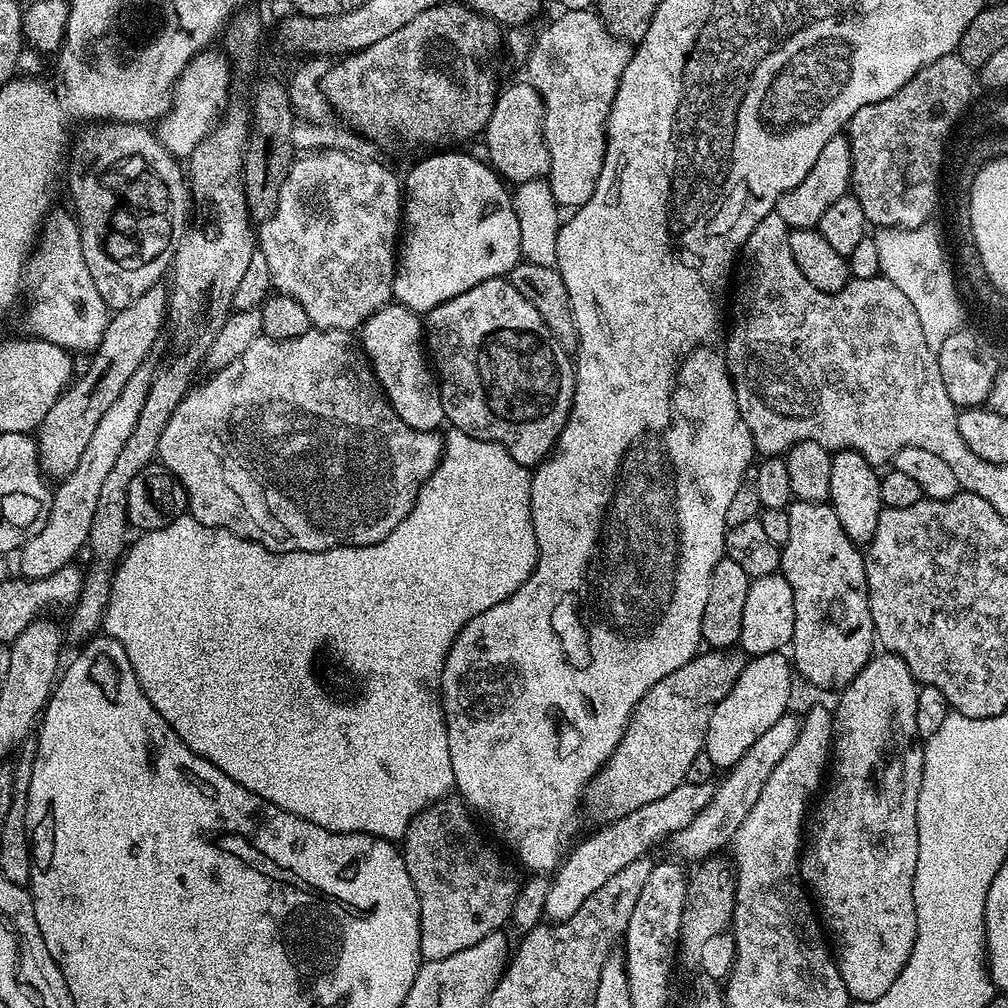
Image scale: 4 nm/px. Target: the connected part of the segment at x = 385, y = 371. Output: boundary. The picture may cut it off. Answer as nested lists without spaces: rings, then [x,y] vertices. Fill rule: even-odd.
[[[390,302],[386,307],[378,309],[370,319],[362,325],[362,347],[364,355],[367,356],[372,370],[376,374],[376,381],[384,388],[388,395],[388,405],[396,411],[398,418],[406,422],[419,432],[435,432],[445,423],[444,407],[440,397],[440,385],[433,369],[430,367],[430,356],[426,351],[426,337],[421,317],[409,308],[403,308],[400,304]]]

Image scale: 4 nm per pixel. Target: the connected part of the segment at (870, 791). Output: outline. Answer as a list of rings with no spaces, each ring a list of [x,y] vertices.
[[[876,654],[868,661],[867,666],[848,683],[847,688],[839,693],[839,696],[840,701],[837,702],[836,708],[834,707],[834,735],[832,737],[832,751],[830,753],[832,759],[830,768],[831,771],[834,770],[836,773],[833,774],[832,781],[830,781],[830,776],[826,787],[823,789],[822,795],[815,801],[814,807],[811,809],[810,815],[807,817],[806,827],[802,837],[802,851],[800,854],[800,878],[806,885],[811,899],[814,901],[815,907],[818,909],[818,915],[822,921],[823,927],[826,929],[827,935],[830,937],[830,944],[834,949],[834,955],[836,957],[836,965],[842,974],[842,982],[846,982],[846,990],[848,991],[849,997],[856,1002],[874,1002],[878,998],[882,998],[882,994],[886,994],[886,990],[890,990],[890,986],[894,986],[894,978],[898,978],[898,974],[902,974],[902,970],[910,958],[910,950],[914,950],[914,942],[916,941],[916,907],[914,906],[914,890],[912,887],[914,886],[914,870],[918,866],[918,790],[922,790],[922,770],[924,769],[924,744],[918,742],[918,737],[916,735],[918,681],[910,674],[910,670],[906,666],[906,662],[902,662],[902,658],[898,658],[891,654]]]

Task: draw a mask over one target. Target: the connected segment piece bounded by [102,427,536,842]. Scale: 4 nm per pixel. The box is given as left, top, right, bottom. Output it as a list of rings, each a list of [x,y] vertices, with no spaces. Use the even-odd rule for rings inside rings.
[[[449,427],[447,431],[440,465],[420,487],[410,514],[398,522],[389,536],[376,544],[342,544],[321,552],[272,552],[253,540],[244,540],[225,528],[206,526],[191,514],[185,514],[174,518],[174,522],[166,526],[155,528],[153,532],[137,535],[137,540],[135,537],[131,541],[112,577],[103,631],[122,642],[122,650],[126,650],[130,666],[134,666],[140,688],[146,698],[150,698],[154,710],[166,718],[174,734],[186,742],[191,752],[218,766],[218,770],[234,778],[234,782],[246,790],[258,794],[258,798],[274,802],[274,806],[331,832],[361,832],[393,842],[403,841],[413,818],[422,809],[453,791],[456,779],[454,766],[450,766],[450,742],[444,721],[444,706],[440,703],[440,683],[446,654],[470,618],[490,610],[490,606],[498,606],[498,602],[517,592],[536,568],[536,539],[530,510],[532,472],[514,462],[508,451],[493,440],[479,440],[454,427]],[[323,648],[329,653],[340,652],[340,656],[344,656],[352,668],[368,672],[368,680],[364,680],[364,700],[356,700],[356,704],[334,704],[329,700],[325,685],[312,669],[316,664],[316,655]]]

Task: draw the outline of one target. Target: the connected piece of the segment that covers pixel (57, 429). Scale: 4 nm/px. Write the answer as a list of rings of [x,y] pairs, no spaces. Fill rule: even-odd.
[[[163,283],[155,284],[150,286],[150,290],[146,290],[146,294],[142,294],[142,298],[138,298],[138,302],[133,302],[130,306],[125,308],[113,311],[111,313],[108,325],[106,326],[106,334],[102,334],[102,342],[97,346],[96,351],[91,353],[90,359],[92,360],[88,364],[88,369],[84,372],[84,377],[80,381],[77,379],[75,382],[72,382],[68,385],[64,392],[58,397],[57,401],[54,402],[54,406],[50,408],[50,412],[46,414],[44,419],[38,429],[38,447],[40,449],[40,471],[44,473],[45,477],[53,478],[63,478],[70,474],[70,470],[74,470],[74,466],[78,466],[79,460],[82,459],[82,454],[86,451],[86,446],[90,446],[90,438],[94,435],[94,430],[98,427],[98,422],[101,421],[102,416],[106,414],[106,410],[110,410],[110,404],[115,402],[118,398],[118,394],[122,394],[122,390],[126,387],[126,382],[130,382],[130,378],[134,378],[134,374],[138,371],[139,368],[145,367],[148,355],[152,352],[152,347],[156,344],[156,339],[160,336],[160,331],[163,330],[164,324],[166,328],[166,321],[168,320],[168,294],[169,289],[165,287]]]

